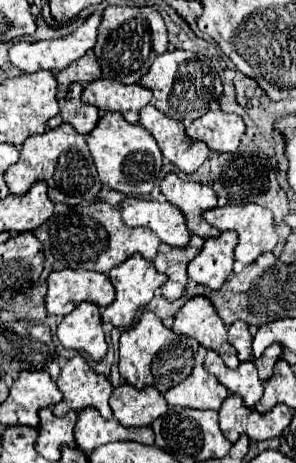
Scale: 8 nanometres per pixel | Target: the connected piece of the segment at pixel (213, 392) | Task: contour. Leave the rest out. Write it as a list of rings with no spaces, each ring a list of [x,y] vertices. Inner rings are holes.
[[[197,364],[187,380],[167,390],[165,400],[169,406],[195,408],[195,410],[219,410],[221,402],[227,396],[229,396],[227,388],[223,388],[221,382],[203,368],[203,364]]]

